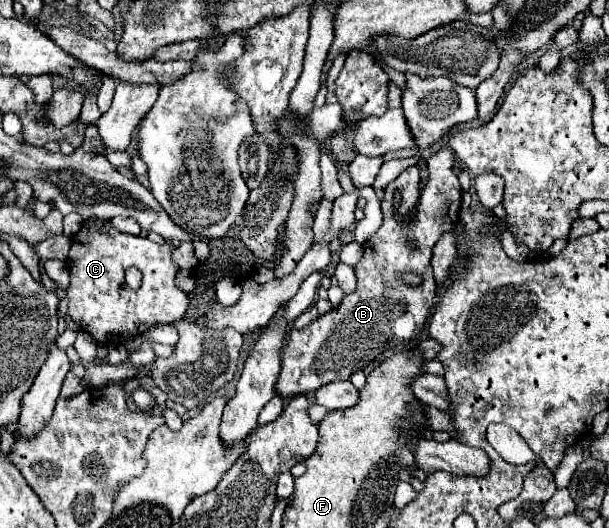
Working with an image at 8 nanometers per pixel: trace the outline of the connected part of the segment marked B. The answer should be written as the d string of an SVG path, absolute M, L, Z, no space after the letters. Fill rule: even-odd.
M440 149L438 153L434 153L430 157L430 177L428 183L422 187L420 191L420 199L416 205L416 213L408 219L402 221L398 215L398 193L392 191L394 183L390 183L386 187L386 195L382 199L382 213L384 213L384 223L382 227L362 245L364 247L364 257L362 261L356 265L356 277L358 277L358 287L354 293L344 295L342 303L338 307L334 307L330 313L320 315L318 319L314 319L310 325L306 325L304 329L290 329L288 331L288 339L286 345L282 347L282 371L280 377L276 381L276 391L282 397L294 397L300 393L310 393L320 389L322 385L330 383L330 381L344 381L350 379L350 375L358 369L364 369L366 365L370 365L378 355L382 355L386 349L392 349L396 345L402 345L410 339L414 339L428 321L430 309L434 305L434 297L436 297L436 281L432 277L432 267L430 267L430 259L432 259L432 249L436 245L436 241L454 229L454 225L460 221L460 201L462 201L462 187L458 183L458 177L452 171L454 165L454 153L452 149ZM400 271L414 271L420 273L424 277L424 283L416 289L406 287L404 283L400 283L396 279L396 273Z

